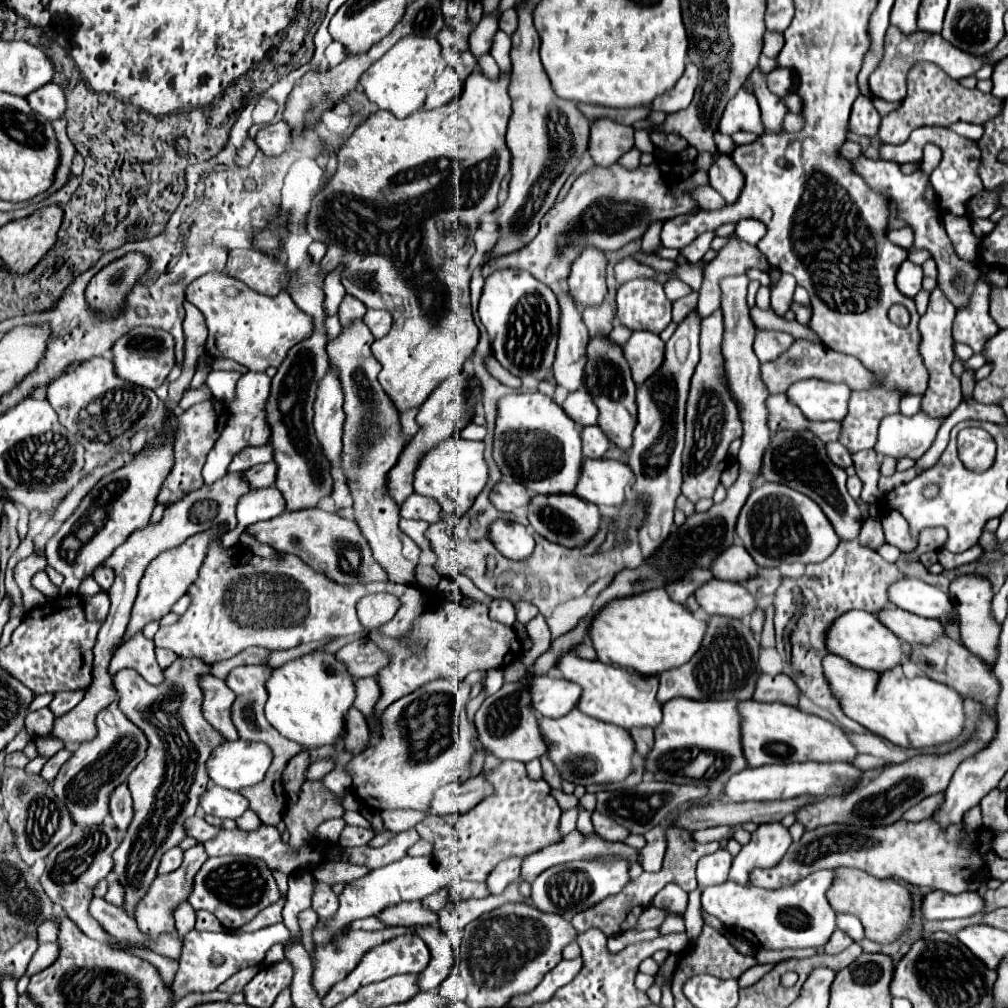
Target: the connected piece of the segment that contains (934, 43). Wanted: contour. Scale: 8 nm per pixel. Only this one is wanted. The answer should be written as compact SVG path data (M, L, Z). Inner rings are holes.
M890 25L886 31L886 39L884 39L884 57L878 63L878 67L872 71L872 75L868 77L868 85L874 97L886 99L886 101L902 101L906 97L906 75L910 67L916 65L918 61L932 61L942 71L978 71L982 67L980 57L960 51L958 47L948 43L940 33L916 31L916 33L904 35L898 27Z

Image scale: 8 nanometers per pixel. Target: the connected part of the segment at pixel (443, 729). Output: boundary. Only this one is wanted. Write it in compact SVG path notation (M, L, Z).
M436 679L432 683L426 683L424 687L416 689L414 693L394 701L386 711L384 711L384 717L382 717L382 739L374 745L374 747L368 747L364 753L360 755L354 755L354 759L348 763L348 771L352 773L354 777L354 783L352 783L352 789L356 793L356 797L362 801L362 805L366 809L376 809L376 811L384 811L384 809L420 809L420 811L426 811L428 809L428 803L432 803L432 795L436 793L438 787L444 787L452 781L466 781L470 779L470 763L472 763L472 755L476 753L476 747L474 747L474 739L478 739L478 731L476 731L476 725L468 719L468 701L470 701L470 683L464 679L460 683L452 683L450 679Z

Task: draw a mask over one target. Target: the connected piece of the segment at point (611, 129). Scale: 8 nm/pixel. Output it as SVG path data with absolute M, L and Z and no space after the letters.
M598 119L590 123L588 153L598 167L610 167L632 147L634 147L632 127L618 125L610 119Z

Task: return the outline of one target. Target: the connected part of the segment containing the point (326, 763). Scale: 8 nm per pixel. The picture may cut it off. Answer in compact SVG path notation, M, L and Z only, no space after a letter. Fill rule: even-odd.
M322 759L322 761L316 761L316 763L310 763L308 767L308 773L306 773L306 779L308 781L320 781L326 773L330 773L334 769L334 761L330 759Z

